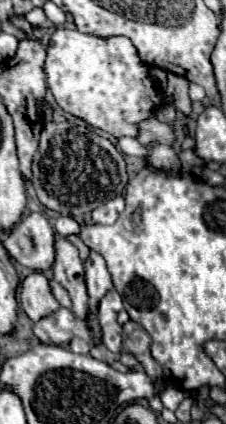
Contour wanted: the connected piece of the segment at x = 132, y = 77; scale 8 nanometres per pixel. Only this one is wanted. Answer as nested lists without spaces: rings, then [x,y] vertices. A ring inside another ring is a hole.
[[[58,29],[48,45],[46,83],[56,103],[70,115],[76,115],[114,137],[138,133],[136,123],[158,109],[158,85],[140,61],[138,51],[126,37],[92,37],[80,31]]]

